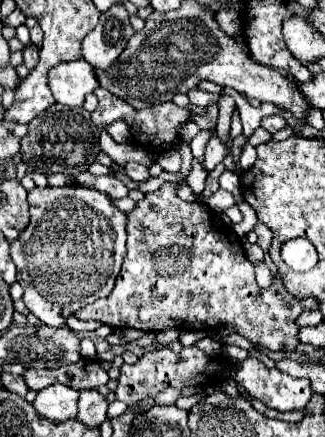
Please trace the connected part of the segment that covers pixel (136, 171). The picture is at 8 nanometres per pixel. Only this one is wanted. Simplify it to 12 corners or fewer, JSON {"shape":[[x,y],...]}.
{"shape":[[137,162],[125,164],[135,182],[147,182],[149,170]]}

